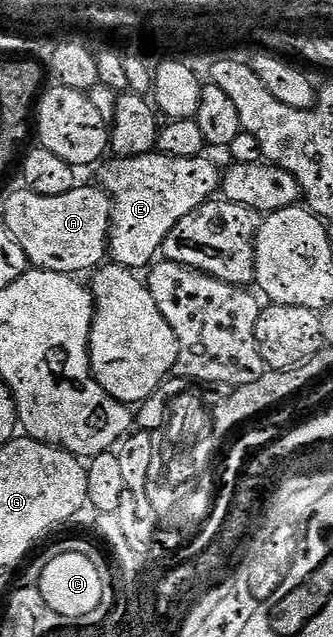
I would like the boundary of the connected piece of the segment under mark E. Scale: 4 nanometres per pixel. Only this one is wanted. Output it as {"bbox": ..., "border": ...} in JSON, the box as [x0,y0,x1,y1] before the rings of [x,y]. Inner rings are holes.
{"bbox":[101,152,223,272],"border":[[[157,152],[131,158],[114,156],[102,168],[101,189],[109,194],[114,204],[108,254],[117,265],[135,272],[141,271],[141,266],[149,267],[159,257],[168,232],[172,232],[188,212],[196,212],[196,208],[219,193],[223,175],[210,156],[177,158]]]}

